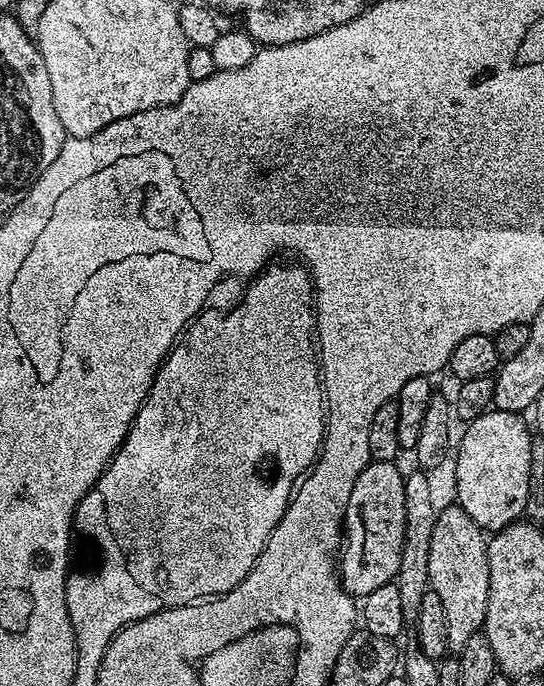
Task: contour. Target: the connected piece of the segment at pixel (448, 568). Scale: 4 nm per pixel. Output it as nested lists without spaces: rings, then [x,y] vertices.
[[[449,504],[449,508],[441,507],[437,511],[434,532],[430,534],[428,587],[442,598],[449,649],[459,650],[484,627],[486,606],[490,602],[489,537],[459,504]]]

